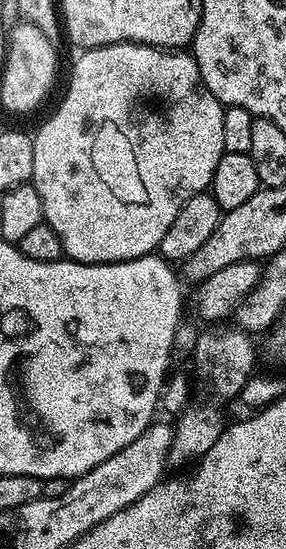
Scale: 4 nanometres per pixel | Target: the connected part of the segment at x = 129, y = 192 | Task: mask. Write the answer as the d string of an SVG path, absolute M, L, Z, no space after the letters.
M103 45L97 49L85 49L79 54L76 66L72 69L72 78L68 81L68 90L64 98L59 98L53 111L53 119L46 127L35 130L32 137L34 147L34 171L31 184L38 191L38 199L42 199L44 212L43 224L48 225L58 235L65 254L71 260L81 261L87 265L108 265L111 261L139 261L155 254L162 243L162 235L174 223L178 211L182 211L182 203L196 193L205 192L214 179L214 167L218 167L218 159L224 154L222 143L222 115L225 106L211 93L198 71L198 63L188 51L169 51L156 49L153 45Z

